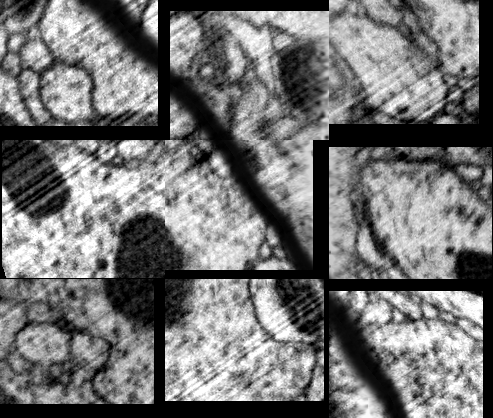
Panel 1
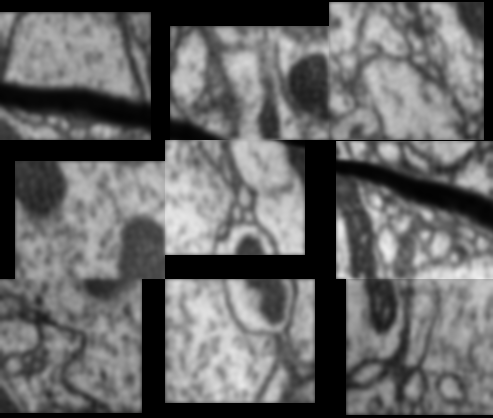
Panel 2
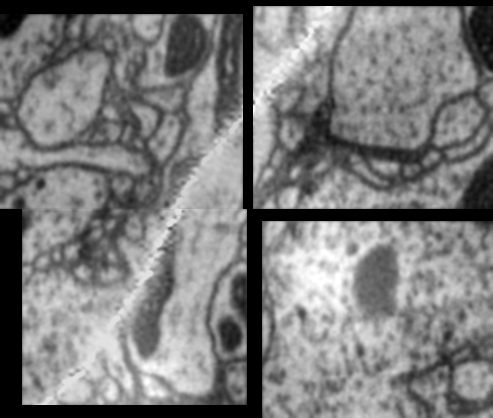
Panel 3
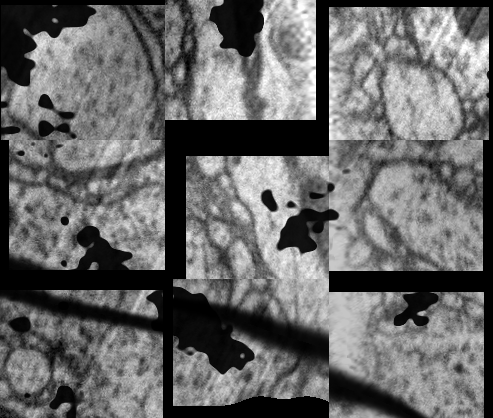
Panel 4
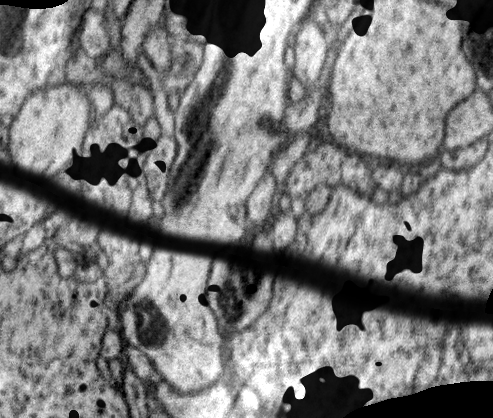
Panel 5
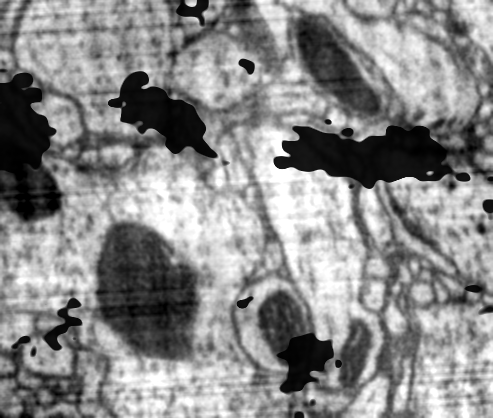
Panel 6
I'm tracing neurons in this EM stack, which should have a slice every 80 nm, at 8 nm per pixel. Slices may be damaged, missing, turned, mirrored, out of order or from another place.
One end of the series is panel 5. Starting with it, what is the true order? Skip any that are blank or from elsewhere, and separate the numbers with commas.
5, 4, 3, 2, 1, 6

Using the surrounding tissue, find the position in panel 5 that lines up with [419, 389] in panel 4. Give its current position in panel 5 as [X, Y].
[63, 342]

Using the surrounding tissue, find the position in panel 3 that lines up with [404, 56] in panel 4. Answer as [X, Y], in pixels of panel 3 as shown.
[80, 57]

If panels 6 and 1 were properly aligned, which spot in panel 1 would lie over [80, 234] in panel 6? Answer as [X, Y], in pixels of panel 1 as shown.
[97, 231]

